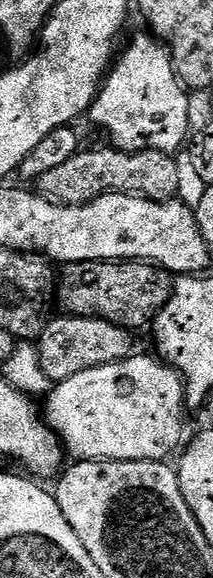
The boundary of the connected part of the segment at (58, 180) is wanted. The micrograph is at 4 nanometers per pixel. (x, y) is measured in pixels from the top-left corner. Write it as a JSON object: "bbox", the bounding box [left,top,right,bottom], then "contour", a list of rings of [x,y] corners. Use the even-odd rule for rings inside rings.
{"bbox":[41,145,182,205],"contour":[[[106,145],[103,151],[82,151],[79,150],[64,165],[50,165],[41,172],[41,190],[47,196],[61,201],[67,205],[90,203],[96,197],[106,194],[107,191],[125,191],[141,195],[148,199],[159,201],[170,201],[175,198],[178,186],[182,183],[182,175],[178,172],[178,163],[173,154],[165,155],[159,151],[120,151],[113,146]]]}

